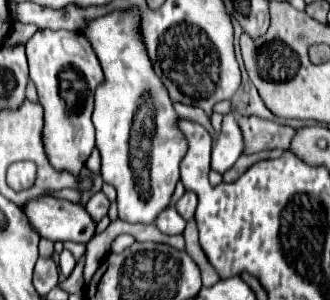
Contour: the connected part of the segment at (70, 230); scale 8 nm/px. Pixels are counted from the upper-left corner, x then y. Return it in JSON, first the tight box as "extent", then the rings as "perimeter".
{"extent":[24,196,96,244],"perimeter":[[[42,196],[24,206],[34,230],[48,240],[72,240],[86,244],[96,234],[96,220],[86,212],[84,206]]]}

